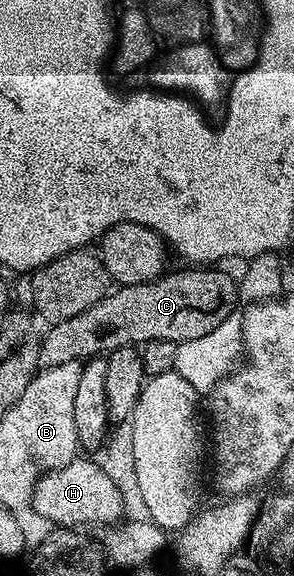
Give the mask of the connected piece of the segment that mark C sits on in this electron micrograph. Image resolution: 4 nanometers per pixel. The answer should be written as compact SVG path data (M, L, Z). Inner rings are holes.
M185 267L182 273L170 272L146 285L114 288L99 303L87 307L87 311L50 328L53 330L40 342L40 368L97 359L117 348L144 346L146 341L191 342L211 335L230 320L228 317L239 302L238 282L217 269L220 268Z

